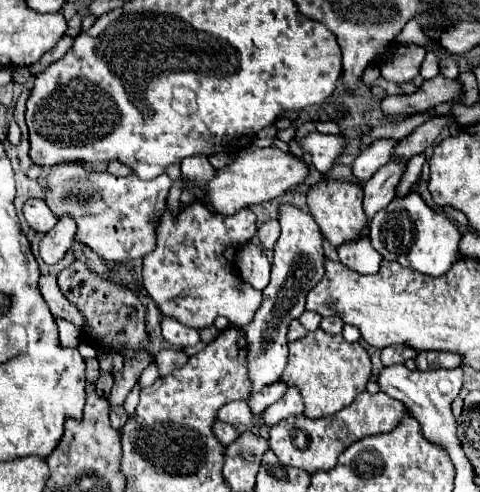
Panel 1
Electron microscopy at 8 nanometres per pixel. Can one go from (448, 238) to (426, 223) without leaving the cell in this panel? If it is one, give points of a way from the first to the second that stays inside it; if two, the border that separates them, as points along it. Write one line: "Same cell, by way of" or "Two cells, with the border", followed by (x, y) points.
Same cell, by way of (434, 244)

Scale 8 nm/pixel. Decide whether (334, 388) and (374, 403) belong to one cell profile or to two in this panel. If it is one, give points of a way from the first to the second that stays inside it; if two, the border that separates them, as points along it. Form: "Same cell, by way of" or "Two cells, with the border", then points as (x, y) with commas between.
Two cells, with the border (303, 415), (311, 419), (328, 417), (338, 413), (338, 410), (344, 409), (354, 401), (358, 394), (366, 391)

